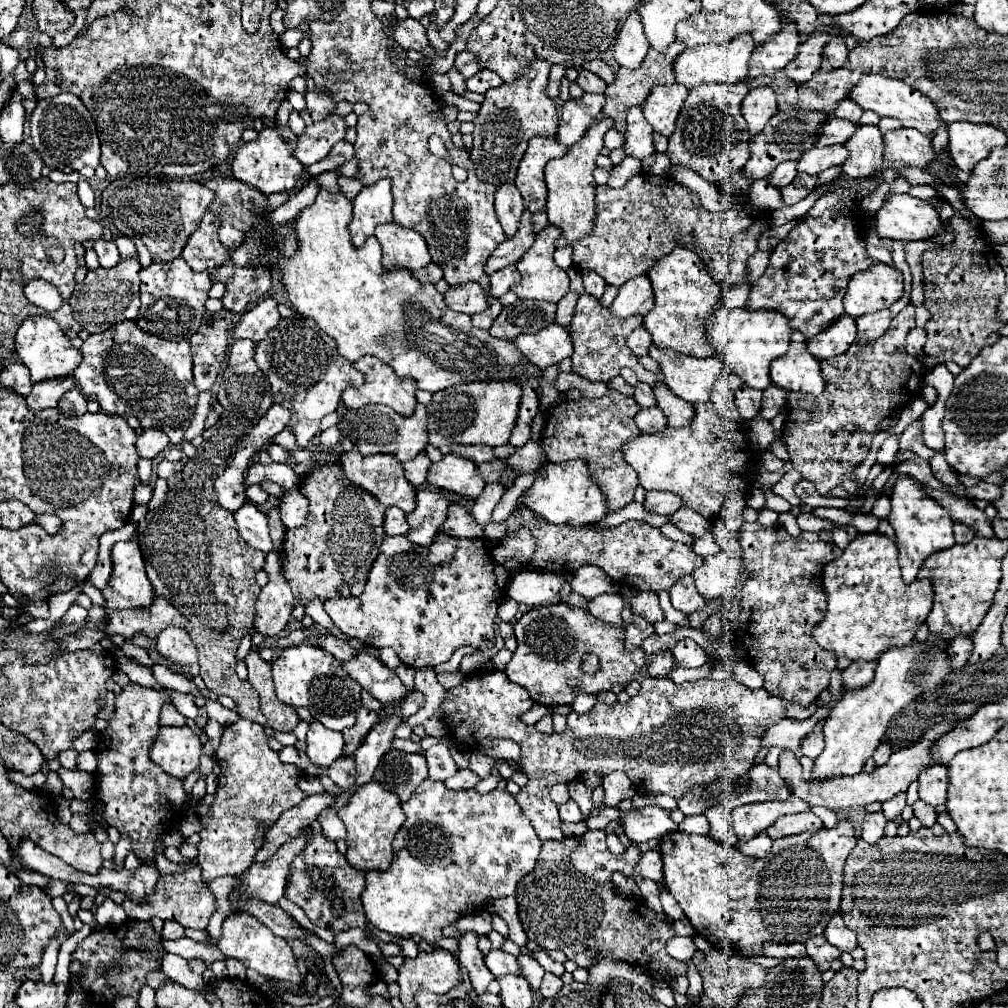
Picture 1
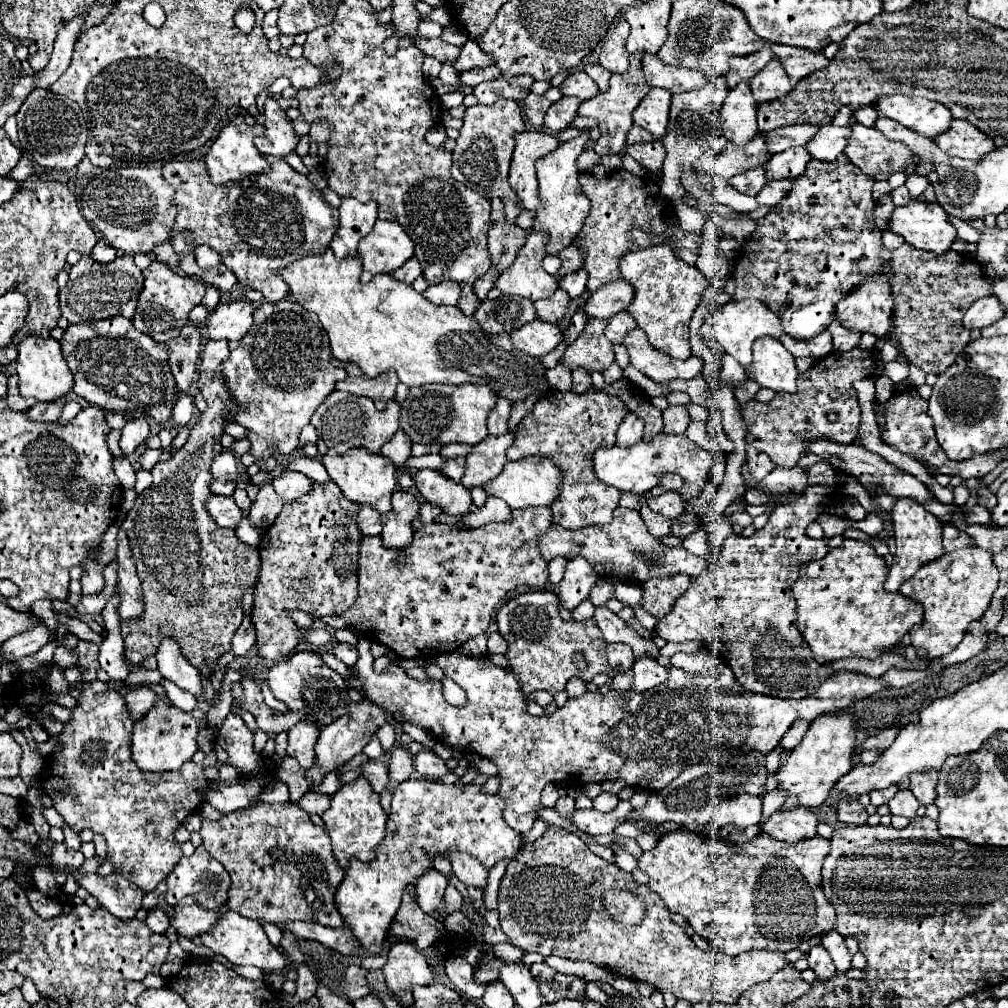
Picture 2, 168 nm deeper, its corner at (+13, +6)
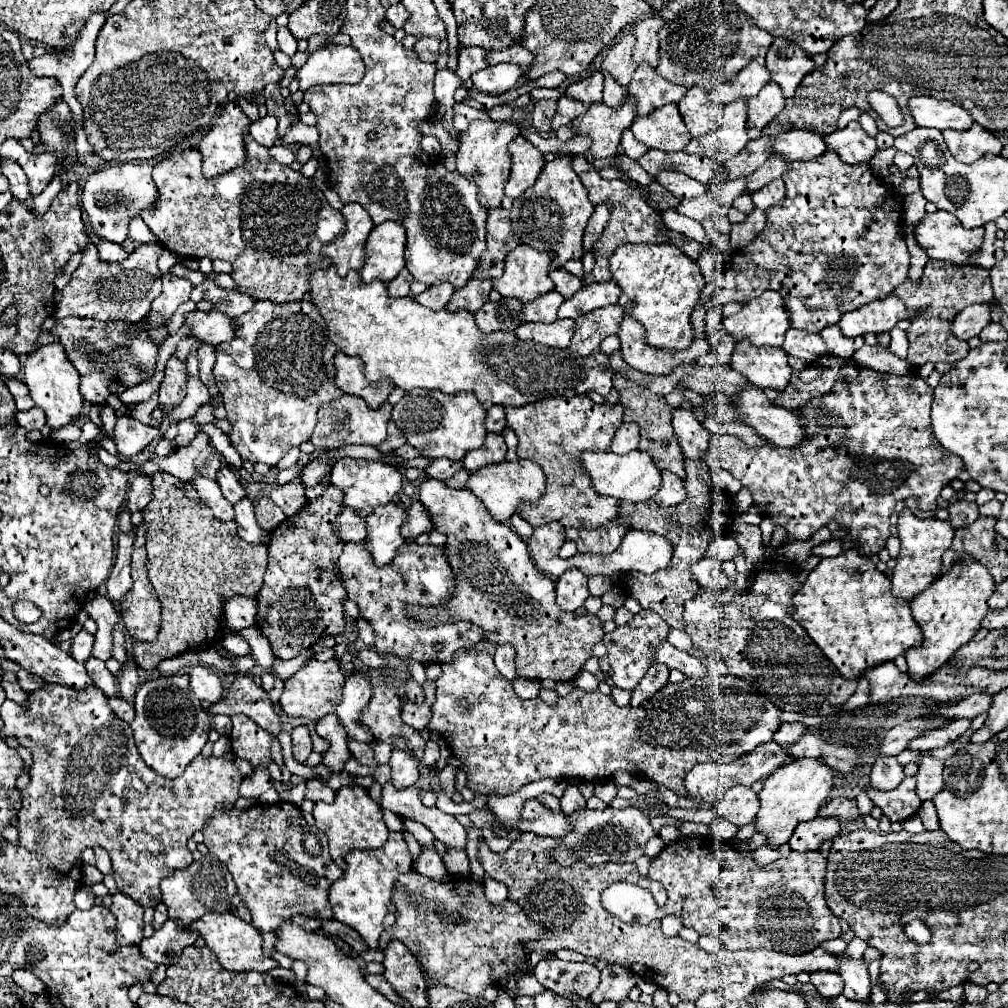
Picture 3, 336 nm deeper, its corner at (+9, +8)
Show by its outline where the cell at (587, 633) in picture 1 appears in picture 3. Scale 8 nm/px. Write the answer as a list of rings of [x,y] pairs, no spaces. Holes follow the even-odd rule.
[[[423,480],[419,488],[419,500],[427,508],[433,528],[437,532],[443,532],[447,536],[445,542],[445,556],[447,562],[457,578],[457,590],[453,590],[449,602],[445,606],[405,606],[407,614],[425,624],[437,624],[437,622],[453,622],[453,620],[467,620],[483,630],[483,638],[493,642],[493,644],[511,644],[517,652],[515,664],[517,664],[517,674],[523,678],[531,680],[545,680],[551,678],[555,682],[565,682],[573,680],[585,660],[593,656],[593,646],[603,640],[603,628],[601,620],[591,614],[575,616],[571,612],[563,612],[557,608],[555,602],[555,582],[547,576],[543,576],[531,562],[527,544],[521,536],[517,536],[507,524],[497,524],[483,502],[471,494],[469,490],[453,490],[447,488],[439,480]]]

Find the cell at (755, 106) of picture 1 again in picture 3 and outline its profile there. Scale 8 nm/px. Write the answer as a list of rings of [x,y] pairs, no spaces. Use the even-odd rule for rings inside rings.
[[[745,100],[731,102],[723,108],[721,124],[717,126],[717,130],[703,134],[703,138],[691,139],[684,151],[689,154],[709,156],[715,162],[723,164],[735,154],[739,154],[749,142],[745,124],[747,124]]]

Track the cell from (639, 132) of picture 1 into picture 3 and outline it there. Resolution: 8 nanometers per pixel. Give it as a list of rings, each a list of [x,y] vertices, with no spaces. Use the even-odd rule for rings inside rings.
[[[661,172],[657,176],[657,182],[661,182],[673,196],[679,200],[691,200],[707,192],[707,186],[681,174],[681,172]]]

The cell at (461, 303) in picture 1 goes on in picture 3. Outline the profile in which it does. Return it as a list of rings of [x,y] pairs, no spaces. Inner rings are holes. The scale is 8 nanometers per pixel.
[[[443,282],[443,284],[437,284],[437,286],[429,286],[425,292],[417,294],[415,300],[417,300],[421,306],[425,306],[425,308],[441,310],[441,308],[445,308],[447,302],[451,300],[453,290],[455,290],[453,286],[449,286],[447,282]]]

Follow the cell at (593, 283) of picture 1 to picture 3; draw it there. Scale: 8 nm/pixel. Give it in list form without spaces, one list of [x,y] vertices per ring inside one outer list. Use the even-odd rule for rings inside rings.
[[[559,268],[559,270],[551,270],[549,272],[549,278],[555,282],[555,290],[565,296],[565,298],[571,298],[575,292],[579,292],[583,288],[583,280],[569,274],[565,268]]]

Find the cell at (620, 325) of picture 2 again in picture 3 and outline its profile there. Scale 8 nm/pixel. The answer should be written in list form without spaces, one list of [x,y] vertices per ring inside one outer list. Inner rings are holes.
[[[619,304],[601,310],[591,310],[589,314],[581,314],[581,318],[575,320],[575,334],[569,350],[581,356],[591,354],[603,338],[617,334],[623,316],[625,310]]]

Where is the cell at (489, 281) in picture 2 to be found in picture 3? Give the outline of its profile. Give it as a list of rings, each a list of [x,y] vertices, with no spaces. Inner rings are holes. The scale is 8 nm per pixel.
[[[469,280],[461,290],[453,292],[453,302],[449,302],[449,312],[469,310],[477,312],[487,300],[491,292],[491,280]]]

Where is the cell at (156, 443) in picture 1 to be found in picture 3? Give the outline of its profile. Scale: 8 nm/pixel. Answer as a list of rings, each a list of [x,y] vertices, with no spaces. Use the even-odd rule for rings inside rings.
[[[119,416],[113,430],[113,442],[117,444],[117,452],[125,458],[133,458],[135,454],[143,452],[157,436],[159,428],[145,426],[127,416]]]

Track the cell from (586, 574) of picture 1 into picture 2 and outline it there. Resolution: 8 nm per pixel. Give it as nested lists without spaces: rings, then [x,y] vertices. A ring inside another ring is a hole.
[[[571,558],[567,562],[563,580],[559,582],[559,598],[567,610],[573,610],[581,600],[589,596],[593,584],[597,582],[597,572],[581,558]]]

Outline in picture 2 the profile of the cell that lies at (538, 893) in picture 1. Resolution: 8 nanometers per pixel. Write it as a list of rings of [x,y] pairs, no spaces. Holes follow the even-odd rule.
[[[549,826],[539,840],[525,844],[507,864],[497,910],[501,930],[513,946],[525,952],[589,960],[619,976],[645,980],[657,990],[669,990],[691,1004],[701,1000],[735,1004],[739,990],[769,980],[773,972],[789,964],[777,952],[747,952],[733,958],[715,948],[697,948],[685,930],[671,920],[671,912],[649,886],[637,884],[629,872],[595,856],[577,834],[559,826]],[[607,890],[627,890],[645,898],[643,920],[635,926],[617,922],[603,906]]]

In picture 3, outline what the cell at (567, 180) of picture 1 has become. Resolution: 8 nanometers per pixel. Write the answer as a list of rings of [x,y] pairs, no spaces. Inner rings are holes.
[[[561,156],[541,170],[533,188],[525,190],[521,198],[513,200],[511,226],[519,240],[535,250],[553,252],[553,268],[561,268],[569,260],[583,258],[583,230],[593,214],[593,204],[587,198],[587,190],[579,176],[571,168],[571,158]]]

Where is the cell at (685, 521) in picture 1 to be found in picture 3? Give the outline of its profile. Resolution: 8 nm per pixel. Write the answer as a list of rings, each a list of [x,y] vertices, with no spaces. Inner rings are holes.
[[[661,472],[663,484],[659,488],[659,492],[653,496],[653,500],[659,506],[677,506],[685,500],[685,486],[683,482],[673,474],[673,472]]]

